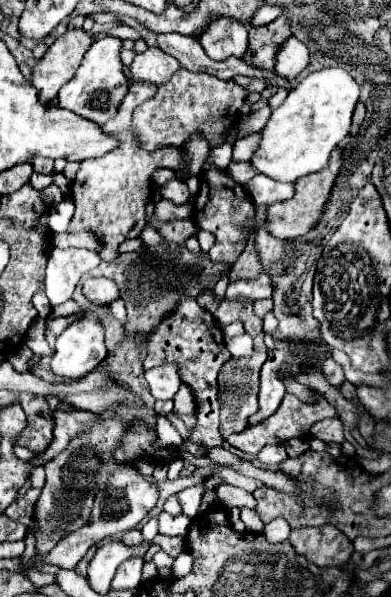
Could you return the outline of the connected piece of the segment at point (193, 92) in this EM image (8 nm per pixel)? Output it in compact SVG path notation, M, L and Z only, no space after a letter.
M182 68L180 73L172 76L170 83L158 89L152 101L148 99L134 111L132 127L136 133L136 141L146 151L182 147L184 139L188 139L188 135L198 129L210 141L210 147L216 147L222 143L222 133L236 121L244 99L246 89L240 87L236 81L224 81L208 73L190 72Z

